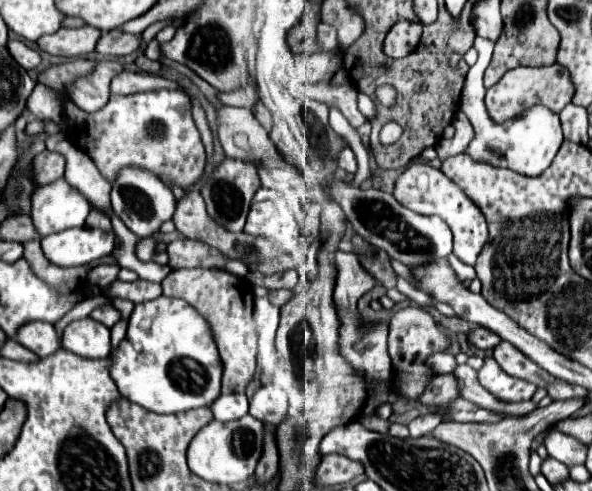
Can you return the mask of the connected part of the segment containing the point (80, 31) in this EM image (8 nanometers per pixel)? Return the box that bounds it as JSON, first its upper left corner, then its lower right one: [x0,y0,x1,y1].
[37,26,101,58]

